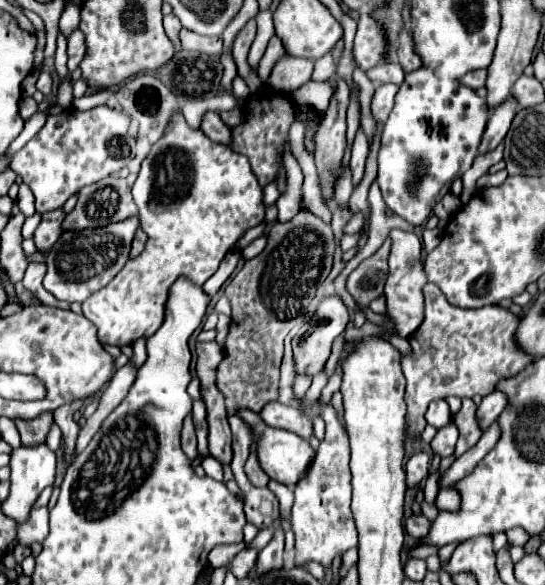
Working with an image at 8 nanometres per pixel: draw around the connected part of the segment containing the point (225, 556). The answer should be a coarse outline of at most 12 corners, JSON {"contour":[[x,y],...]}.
{"contour":[[245,542],[231,546],[215,546],[209,564],[219,568],[227,564]]}

